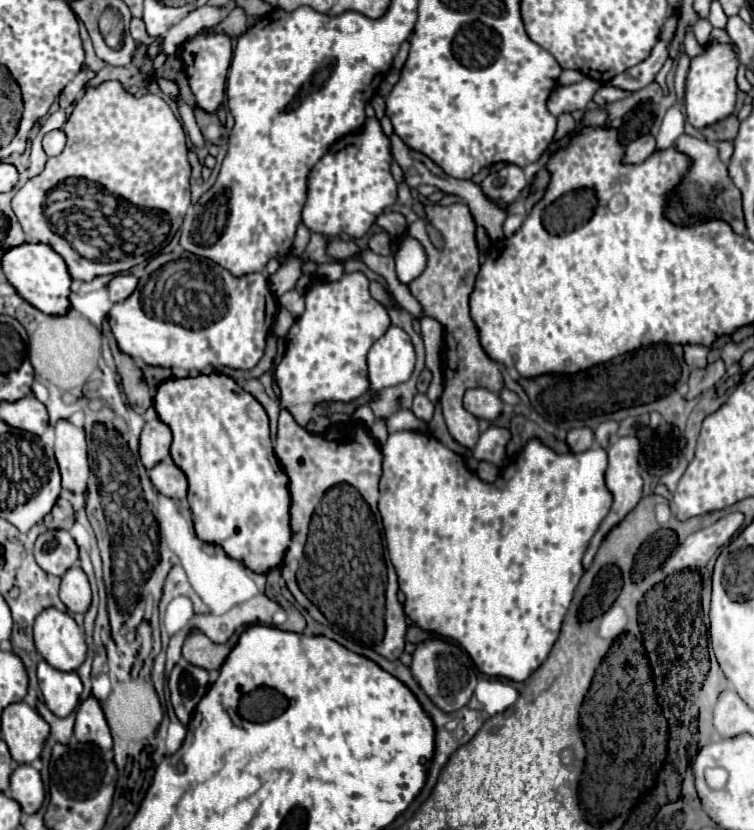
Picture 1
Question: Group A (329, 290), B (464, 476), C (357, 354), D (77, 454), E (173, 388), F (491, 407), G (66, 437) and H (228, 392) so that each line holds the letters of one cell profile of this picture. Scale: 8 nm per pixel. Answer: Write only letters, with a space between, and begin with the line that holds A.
A C
B
D G
E H
F

